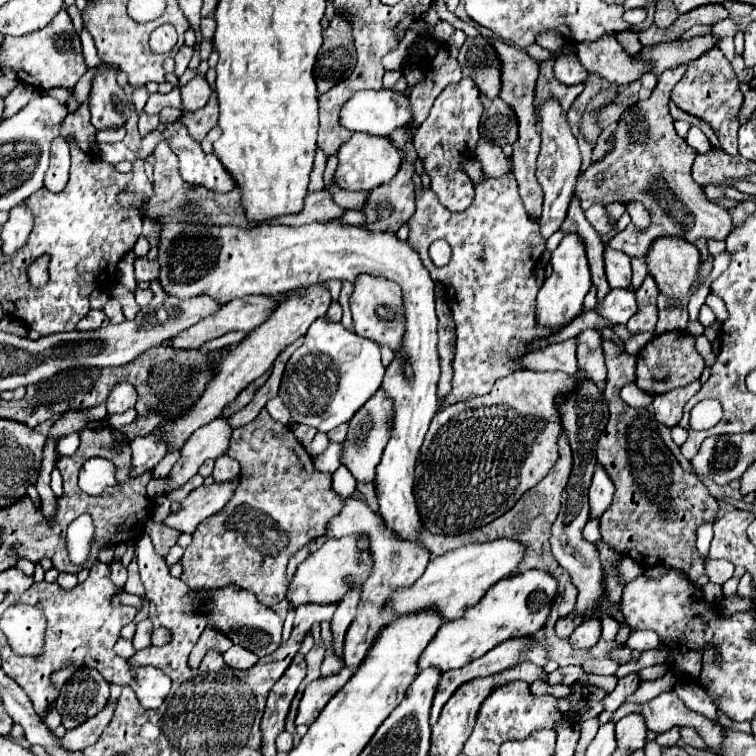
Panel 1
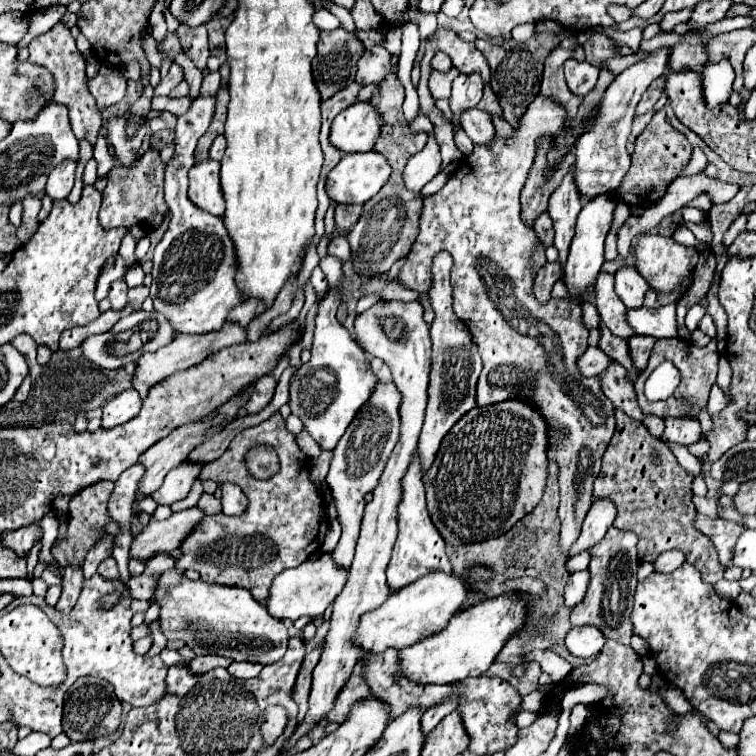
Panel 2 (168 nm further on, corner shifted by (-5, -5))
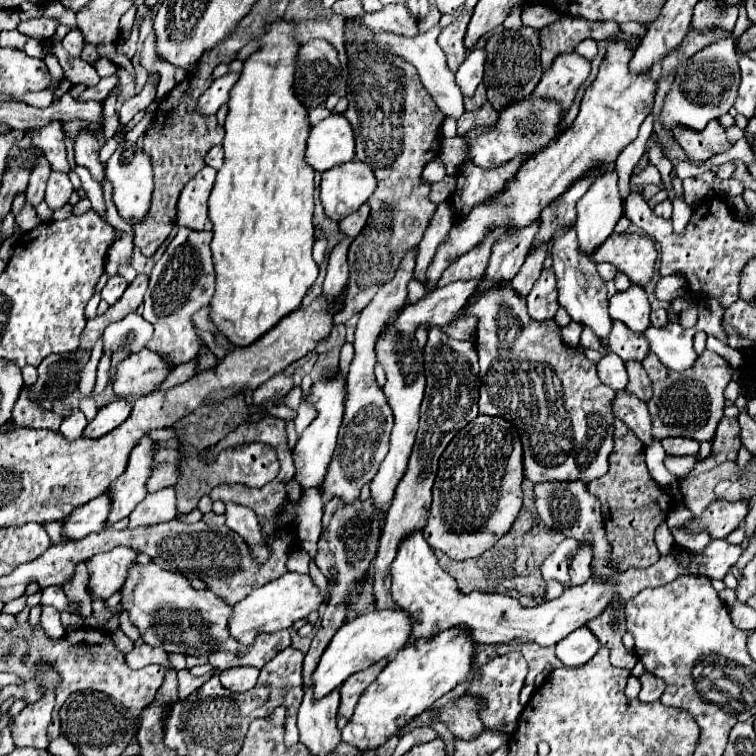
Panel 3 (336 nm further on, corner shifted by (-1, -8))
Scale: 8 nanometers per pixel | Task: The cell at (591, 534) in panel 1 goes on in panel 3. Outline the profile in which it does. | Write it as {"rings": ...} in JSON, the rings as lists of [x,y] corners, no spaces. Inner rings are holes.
{"rings":[[[547,580],[547,592],[545,592],[545,600],[551,600],[551,598],[557,598],[565,592],[565,584],[559,582],[559,580]]]}

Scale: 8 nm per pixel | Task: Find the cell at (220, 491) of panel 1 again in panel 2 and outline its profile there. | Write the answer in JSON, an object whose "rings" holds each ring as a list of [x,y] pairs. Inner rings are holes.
{"rings":[[[193,507],[187,511],[173,513],[165,521],[151,521],[145,529],[141,529],[131,541],[131,559],[139,559],[147,563],[157,553],[169,553],[181,545],[181,541],[189,535],[191,527],[195,527],[203,519],[203,511]]]}

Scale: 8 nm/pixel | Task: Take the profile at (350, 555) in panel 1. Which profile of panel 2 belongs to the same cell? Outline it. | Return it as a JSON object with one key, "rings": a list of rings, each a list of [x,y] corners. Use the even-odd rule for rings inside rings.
{"rings":[[[323,553],[319,559],[305,561],[299,567],[283,571],[279,577],[275,577],[275,583],[271,583],[271,595],[267,597],[265,607],[275,619],[295,621],[303,615],[319,617],[339,595],[339,591],[343,589],[343,585],[347,581],[347,575],[349,575],[347,571],[343,571],[341,567],[335,565],[335,561],[329,553]]]}

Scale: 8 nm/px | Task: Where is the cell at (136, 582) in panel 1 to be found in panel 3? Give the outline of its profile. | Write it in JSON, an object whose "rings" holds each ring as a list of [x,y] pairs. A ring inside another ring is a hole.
{"rings":[[[125,610],[121,612],[121,630],[123,630],[123,632],[134,642],[140,637],[139,630],[137,630],[135,624],[131,622],[131,618],[125,614]]]}

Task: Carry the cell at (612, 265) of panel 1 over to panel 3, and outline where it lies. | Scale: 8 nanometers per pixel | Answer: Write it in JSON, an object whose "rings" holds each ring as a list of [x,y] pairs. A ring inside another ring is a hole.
{"rings":[[[631,284],[625,292],[615,292],[609,300],[609,316],[621,320],[635,332],[643,332],[649,326],[651,304],[641,286]]]}

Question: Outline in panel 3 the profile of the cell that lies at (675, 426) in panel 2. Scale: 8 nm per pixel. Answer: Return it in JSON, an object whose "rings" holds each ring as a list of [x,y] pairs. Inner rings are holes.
{"rings":[[[663,438],[661,444],[665,452],[673,456],[695,456],[699,452],[699,442],[693,438]]]}

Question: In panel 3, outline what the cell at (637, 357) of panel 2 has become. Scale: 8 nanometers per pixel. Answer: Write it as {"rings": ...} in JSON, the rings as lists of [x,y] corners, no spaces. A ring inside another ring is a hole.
{"rings":[[[629,360],[625,364],[625,368],[627,368],[627,374],[629,374],[627,390],[631,390],[631,394],[635,394],[643,402],[647,402],[651,398],[651,380],[647,378],[643,364],[639,360]]]}

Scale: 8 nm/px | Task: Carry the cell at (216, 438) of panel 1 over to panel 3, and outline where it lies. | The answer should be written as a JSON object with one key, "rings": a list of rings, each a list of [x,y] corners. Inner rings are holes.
{"rings":[[[167,486],[165,490],[147,494],[143,502],[137,504],[137,508],[129,514],[129,528],[137,526],[149,526],[159,522],[169,522],[177,516],[175,508],[175,490],[173,486]]]}

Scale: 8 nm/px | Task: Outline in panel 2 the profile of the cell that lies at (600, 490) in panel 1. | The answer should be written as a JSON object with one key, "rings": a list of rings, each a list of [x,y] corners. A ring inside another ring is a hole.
{"rings":[[[599,499],[599,501],[593,501],[585,521],[583,521],[583,527],[581,527],[581,533],[579,533],[579,539],[573,543],[571,551],[569,551],[569,557],[581,553],[581,551],[587,551],[591,549],[595,543],[599,543],[599,539],[603,539],[607,527],[613,525],[613,519],[615,519],[617,511],[615,511],[615,505],[607,499]]]}

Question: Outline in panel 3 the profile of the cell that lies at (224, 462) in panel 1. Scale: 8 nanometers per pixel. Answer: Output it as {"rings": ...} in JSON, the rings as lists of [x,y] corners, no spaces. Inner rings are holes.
{"rings":[[[227,502],[225,504],[225,518],[227,518],[227,526],[233,532],[247,538],[247,544],[251,546],[251,552],[259,558],[259,562],[263,562],[263,558],[267,558],[267,546],[263,542],[261,526],[259,526],[259,520],[257,520],[255,512],[247,506]]]}

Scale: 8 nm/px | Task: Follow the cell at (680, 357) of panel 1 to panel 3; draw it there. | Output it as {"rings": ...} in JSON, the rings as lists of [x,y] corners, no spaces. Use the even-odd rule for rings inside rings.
{"rings":[[[705,350],[695,360],[695,364],[683,372],[675,372],[663,366],[653,352],[645,356],[643,366],[653,382],[653,396],[647,402],[653,420],[653,436],[657,440],[663,440],[667,436],[685,436],[699,442],[711,440],[717,422],[723,418],[723,390],[731,382],[731,376],[735,372],[733,366],[711,350]]]}

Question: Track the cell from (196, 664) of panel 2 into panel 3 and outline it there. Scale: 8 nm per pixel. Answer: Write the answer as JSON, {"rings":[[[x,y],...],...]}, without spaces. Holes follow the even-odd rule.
{"rings":[[[183,668],[177,672],[177,676],[179,676],[179,698],[187,698],[191,692],[195,692],[199,686],[203,686],[211,678],[211,672],[203,676],[193,676],[187,668]]]}

